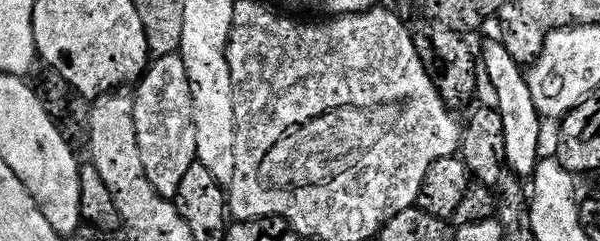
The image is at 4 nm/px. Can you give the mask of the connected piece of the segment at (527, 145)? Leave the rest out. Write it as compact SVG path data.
M494 40L480 52L481 69L490 77L492 88L496 88L500 120L504 120L504 152L506 163L519 176L533 175L538 163L541 134L544 131L544 119L532 100L532 92L526 83L523 67L508 54L501 40Z

